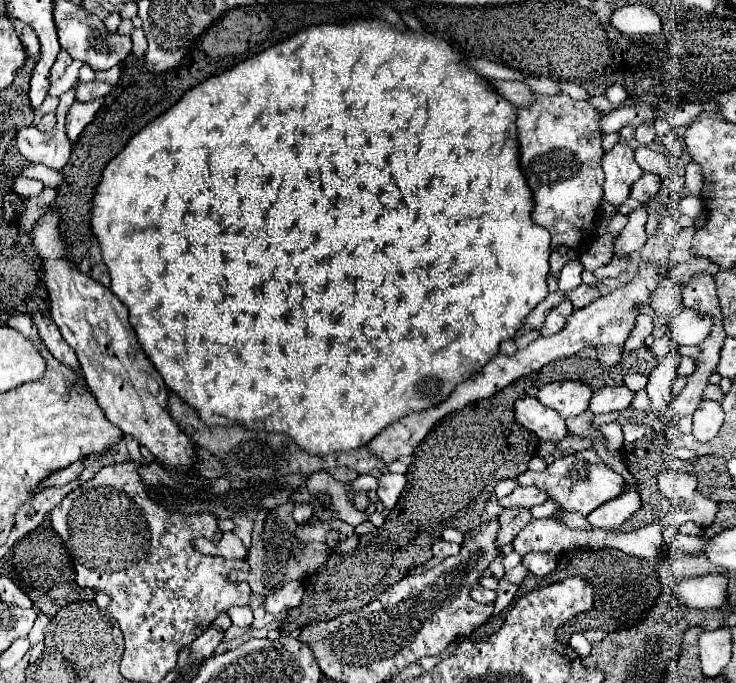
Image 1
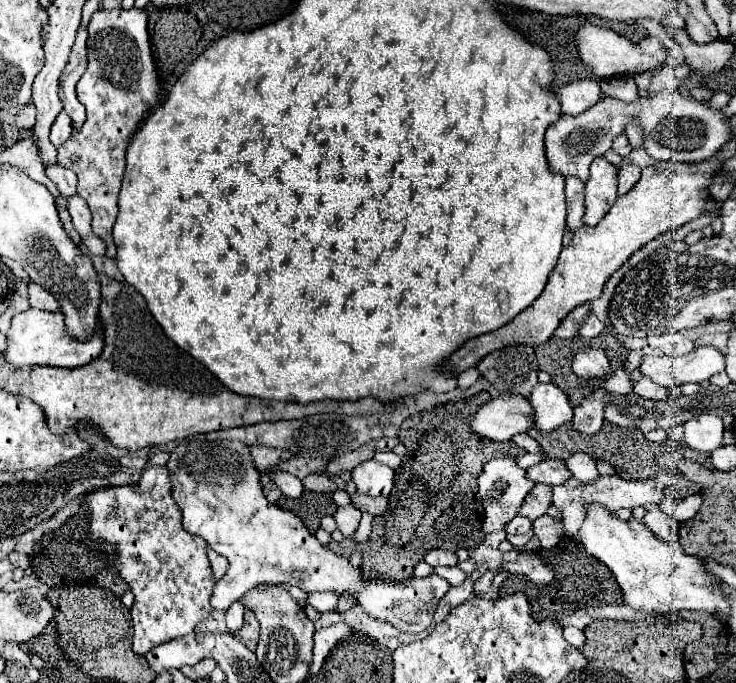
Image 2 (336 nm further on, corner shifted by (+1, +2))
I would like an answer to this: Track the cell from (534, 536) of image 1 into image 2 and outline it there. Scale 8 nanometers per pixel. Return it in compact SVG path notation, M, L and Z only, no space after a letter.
M516 515L508 525L506 525L506 533L508 535L516 535L516 533L528 533L528 529L532 527L532 521L522 517L522 515Z

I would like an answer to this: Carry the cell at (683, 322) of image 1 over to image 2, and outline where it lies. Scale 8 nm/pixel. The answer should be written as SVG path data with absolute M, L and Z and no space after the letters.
M684 333L652 335L652 337L648 337L648 343L658 345L666 355L686 355L694 349L694 341L690 341Z

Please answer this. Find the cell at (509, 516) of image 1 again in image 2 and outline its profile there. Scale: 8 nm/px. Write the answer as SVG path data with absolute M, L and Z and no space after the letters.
M536 483L536 487L528 493L528 497L524 499L518 513L528 517L530 521L534 521L546 513L550 503L552 503L552 487L544 485L544 483Z

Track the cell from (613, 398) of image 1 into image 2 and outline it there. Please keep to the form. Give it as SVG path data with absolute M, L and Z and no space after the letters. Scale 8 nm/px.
M640 379L636 385L634 385L634 393L640 395L640 397L646 397L646 399L654 399L654 401L662 401L662 399L668 399L668 389L666 387L660 387L648 379Z

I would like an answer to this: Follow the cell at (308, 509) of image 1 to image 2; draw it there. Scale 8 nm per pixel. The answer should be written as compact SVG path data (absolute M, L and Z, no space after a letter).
M268 469L266 473L272 477L272 481L276 483L276 487L278 487L286 497L298 499L298 497L302 495L302 489L304 489L304 487L302 487L302 483L300 483L298 477L290 475L290 473L284 473L284 471L280 471L280 469Z

